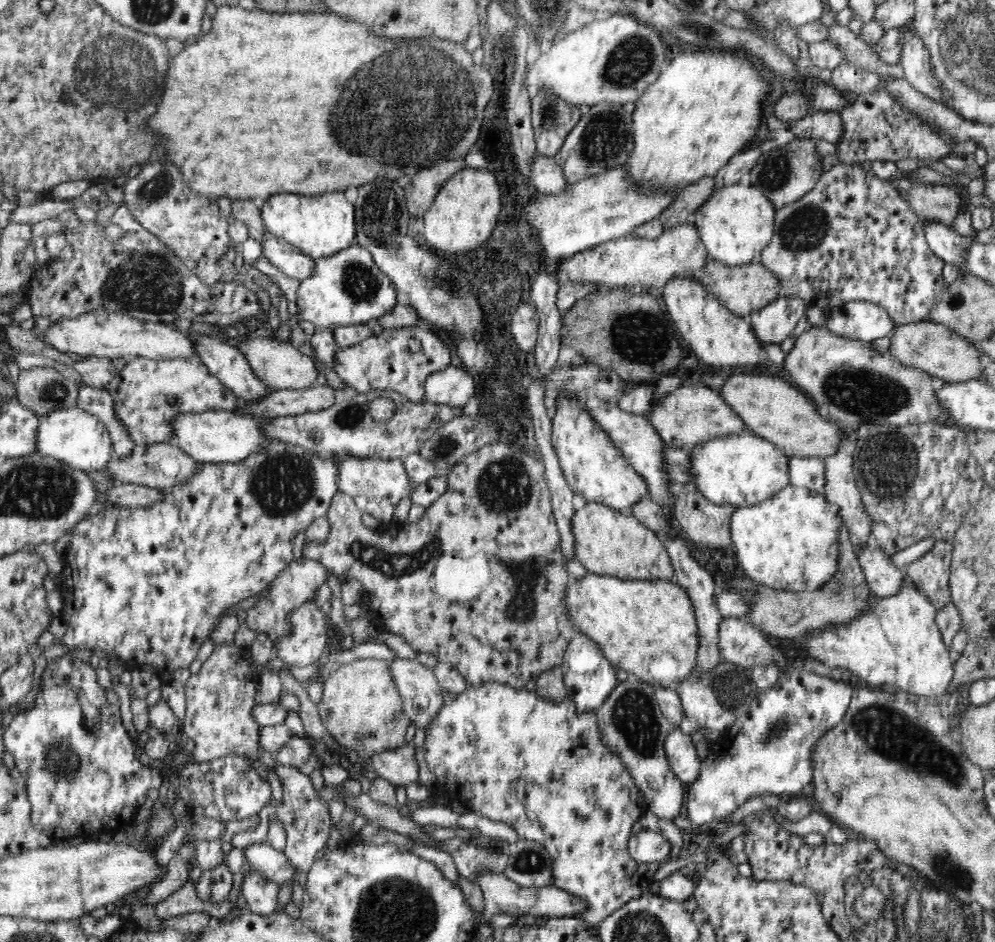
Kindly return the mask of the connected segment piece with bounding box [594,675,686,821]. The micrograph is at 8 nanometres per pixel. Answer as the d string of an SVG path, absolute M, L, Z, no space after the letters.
M629 675L627 680L617 682L616 688L594 713L602 743L624 763L624 768L644 793L648 809L661 820L673 821L676 816L681 816L686 789L671 771L666 757L666 736L672 726L660 710L654 696L654 686L635 675Z

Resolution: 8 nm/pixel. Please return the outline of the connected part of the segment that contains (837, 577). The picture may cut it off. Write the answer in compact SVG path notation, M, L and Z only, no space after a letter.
M842 526L839 536L840 556L838 556L838 568L833 578L823 585L821 589L811 593L794 592L794 590L778 589L770 586L760 586L754 579L732 578L726 588L736 588L740 592L748 590L748 604L751 607L750 618L756 624L758 630L764 630L772 634L772 640L782 638L798 638L806 636L806 632L815 632L818 629L826 628L827 625L846 624L854 620L863 610L868 608L867 594L871 592L870 585L864 577L862 565L858 561L856 549L850 541L850 534L846 526Z

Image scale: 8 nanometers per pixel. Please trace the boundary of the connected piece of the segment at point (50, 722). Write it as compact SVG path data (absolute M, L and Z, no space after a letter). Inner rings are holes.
M70 654L56 657L46 663L41 674L38 692L33 696L35 706L17 711L3 730L5 750L14 757L15 767L27 784L33 827L56 843L127 830L138 820L148 790L159 789L164 784L162 768L155 769L146 760L136 758L134 741L122 723L119 706L106 701L103 689L91 664L71 658Z

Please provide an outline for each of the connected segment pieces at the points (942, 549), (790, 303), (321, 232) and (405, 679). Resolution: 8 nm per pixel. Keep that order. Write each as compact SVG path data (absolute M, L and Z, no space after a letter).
M947 540L936 541L931 550L904 571L936 610L946 608L951 602L949 587L953 544Z
M780 295L764 308L750 314L751 327L757 339L766 344L784 342L807 309L803 300Z
M278 192L270 195L261 208L261 217L267 232L293 244L314 260L332 256L354 242L354 214L354 206L344 200L344 192L326 194L322 200L318 200L318 195L314 194Z
M394 658L388 661L390 674L403 700L403 709L416 728L426 728L435 713L442 708L443 688L428 667L418 660Z

